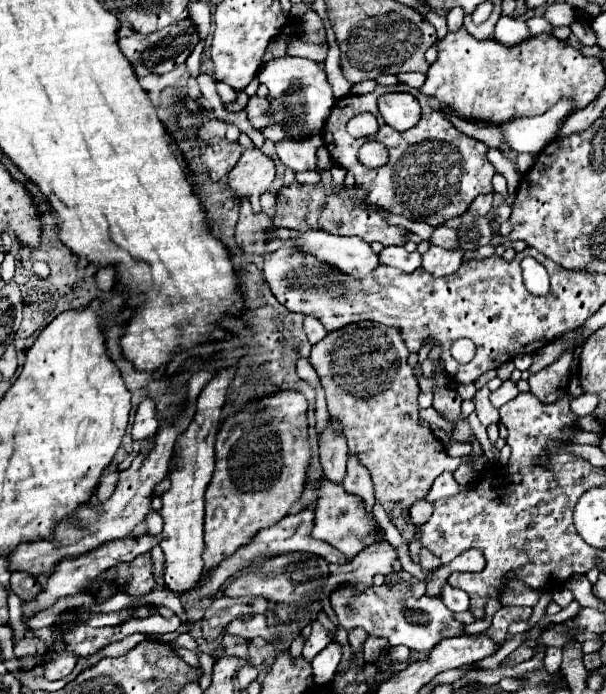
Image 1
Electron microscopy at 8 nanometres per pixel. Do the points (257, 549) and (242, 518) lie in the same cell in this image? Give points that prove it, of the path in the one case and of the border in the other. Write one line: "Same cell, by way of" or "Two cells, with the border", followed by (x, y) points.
Two cells, with the border (209, 574), (214, 568), (221, 565), (225, 559), (231, 558), (232, 554), (247, 546), (260, 530), (273, 526), (276, 522), (279, 522), (294, 511)

